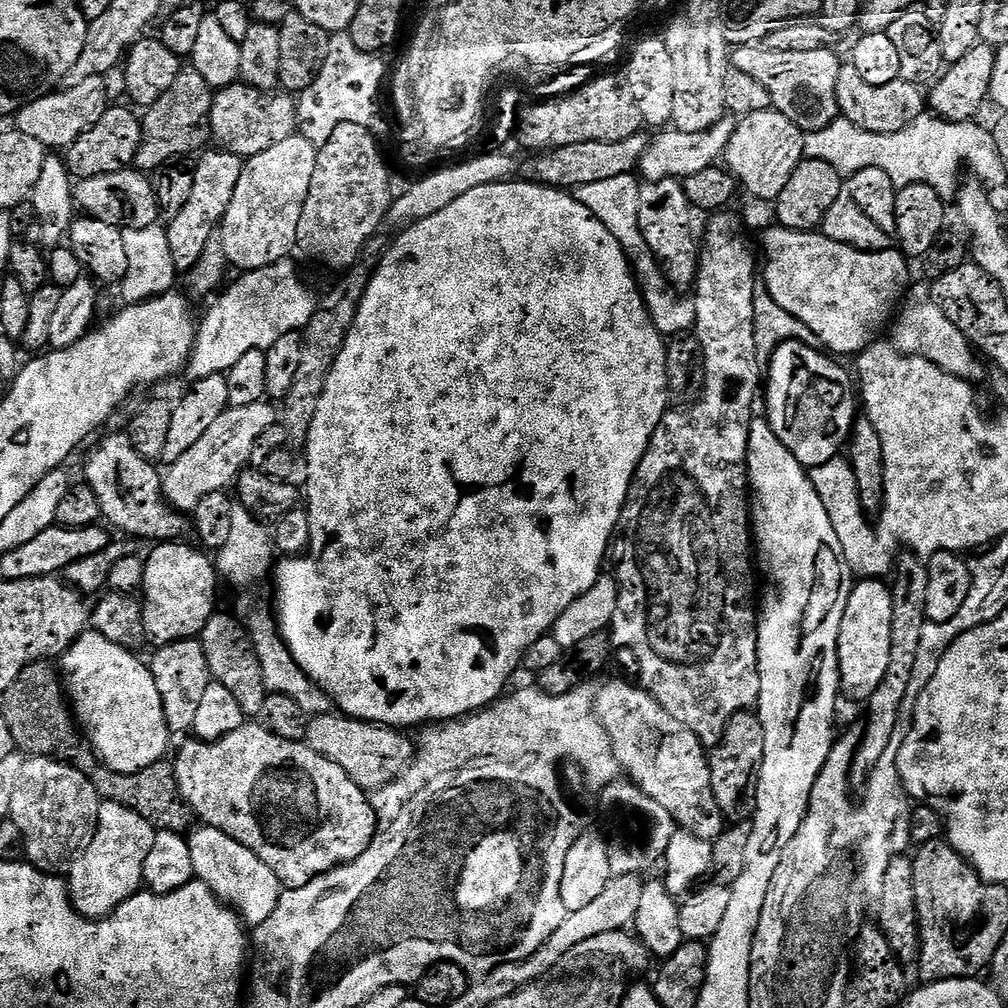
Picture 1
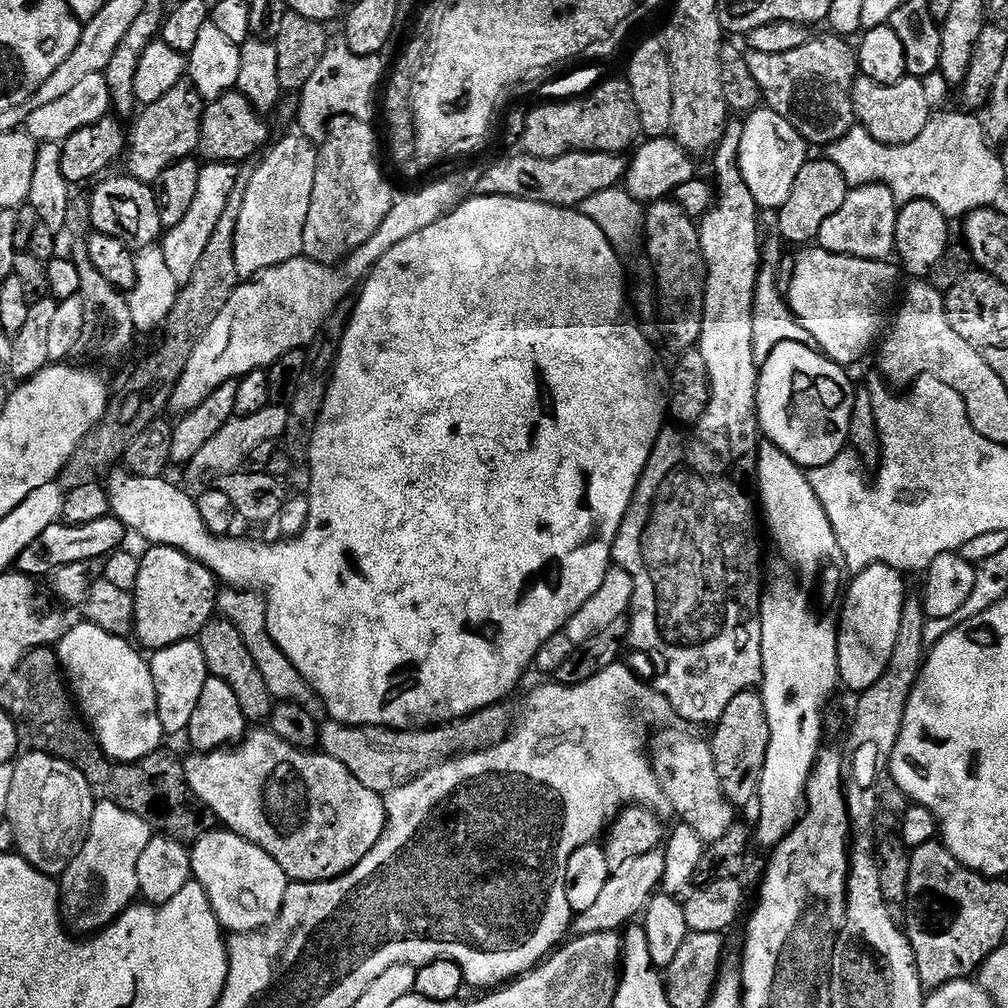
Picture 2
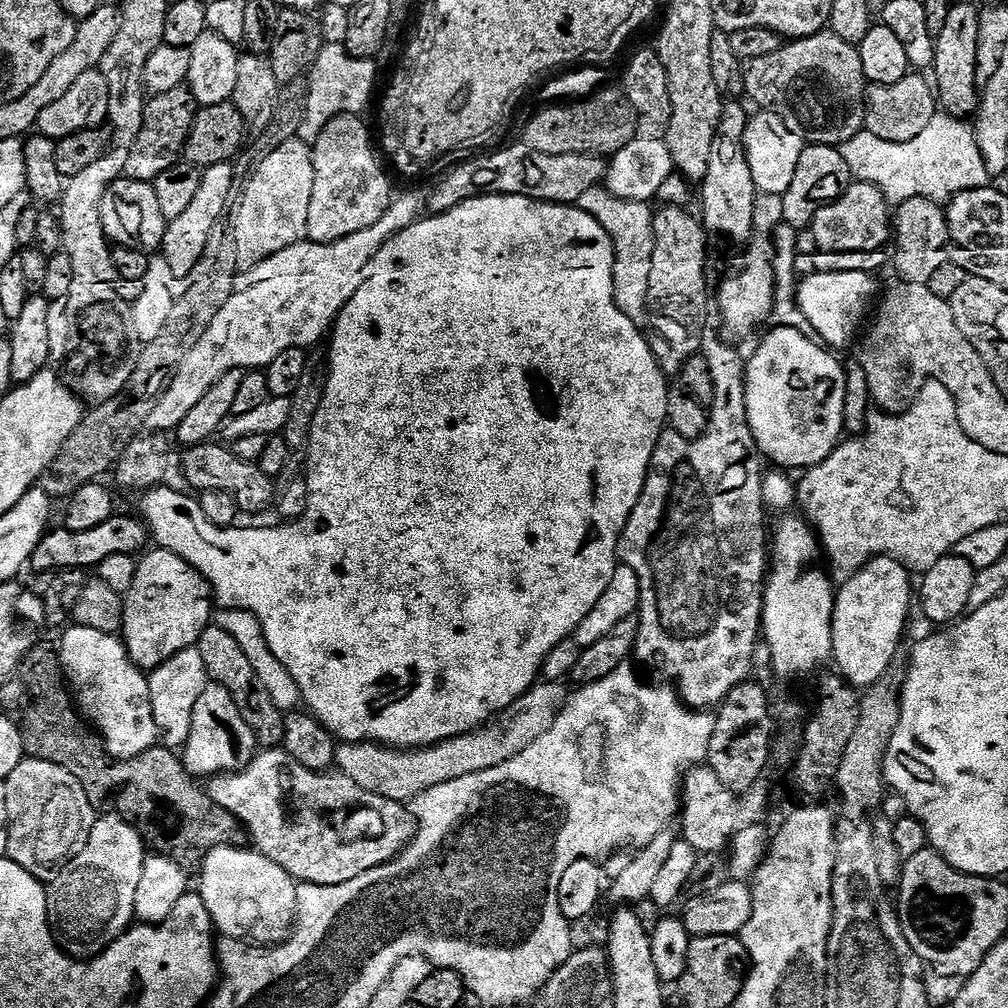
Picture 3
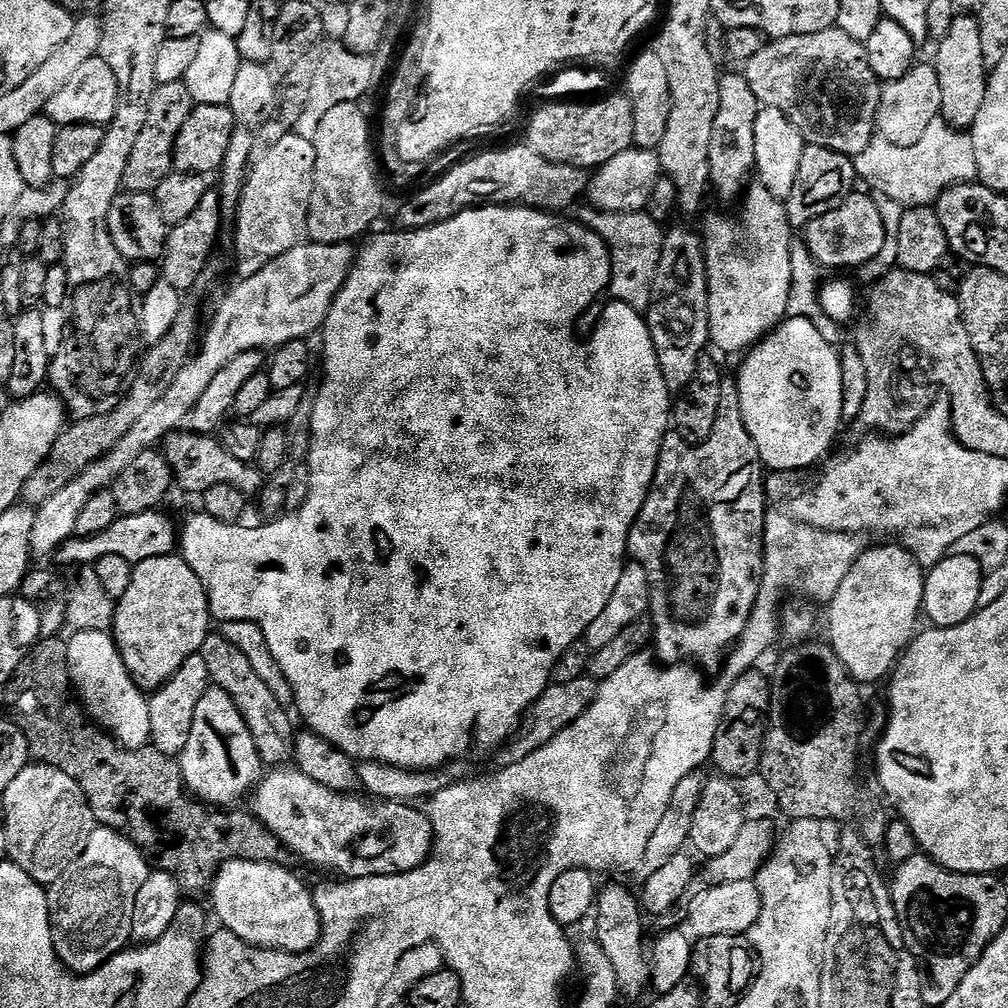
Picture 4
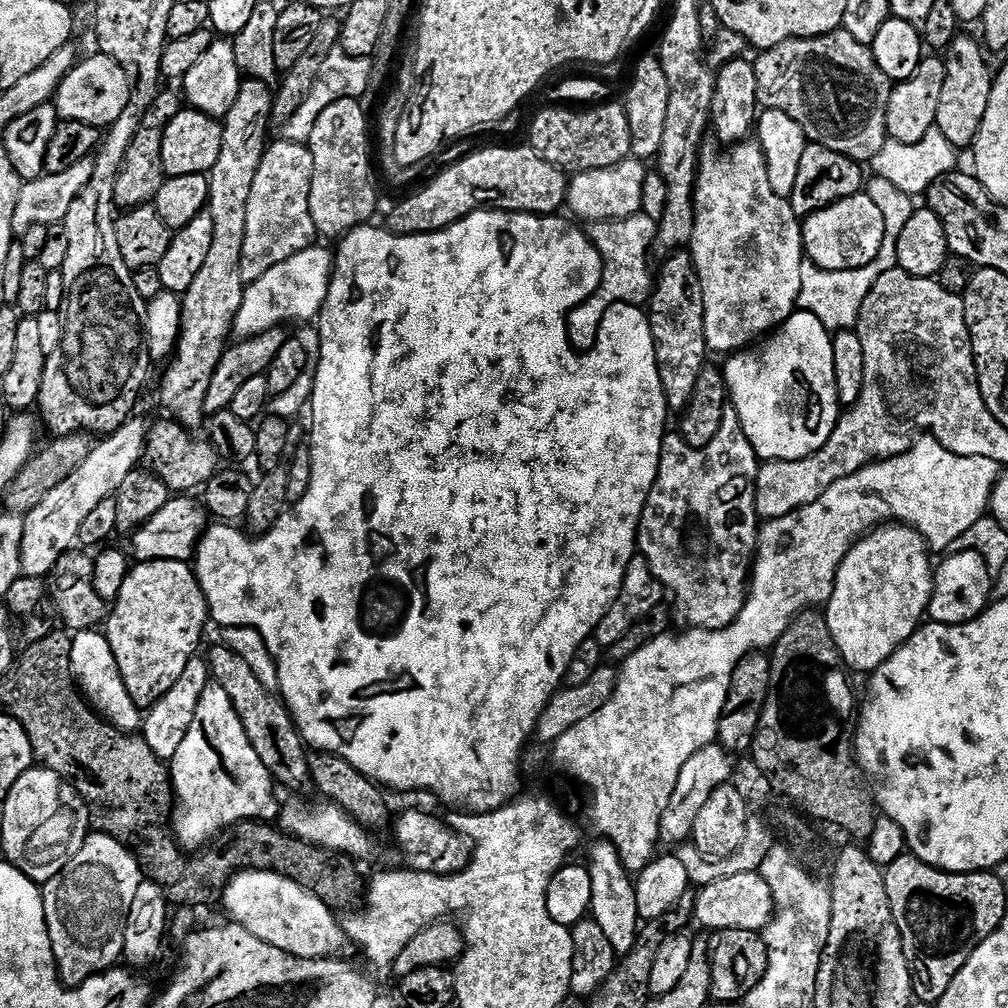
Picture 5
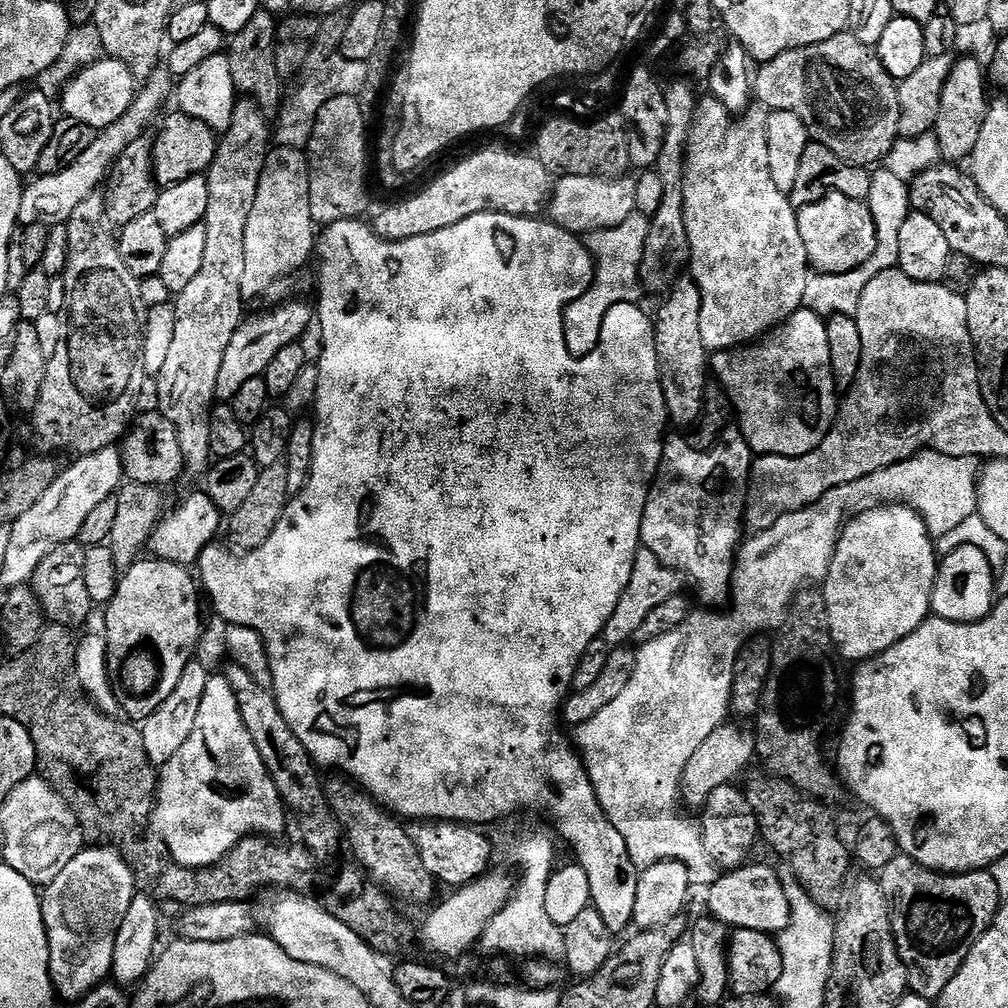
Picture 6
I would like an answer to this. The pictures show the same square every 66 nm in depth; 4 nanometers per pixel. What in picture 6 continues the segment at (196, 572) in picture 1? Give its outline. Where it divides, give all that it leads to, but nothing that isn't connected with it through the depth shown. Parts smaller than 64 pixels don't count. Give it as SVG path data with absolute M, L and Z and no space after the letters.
M141 558L135 564L121 575L119 582L116 584L116 593L114 598L106 606L108 612L104 616L104 628L102 635L108 641L108 673L112 679L112 689L118 698L121 709L129 717L140 716L139 718L146 718L150 714L154 714L154 710L158 710L158 706L162 706L162 702L166 702L166 698L170 698L170 694L174 694L174 686L178 686L178 681L182 678L182 670L186 670L186 666L194 658L192 652L196 648L196 643L200 640L200 596L202 600L202 592L198 587L198 580L195 575L192 576L187 567L183 564L175 564L169 560L158 560L155 558Z

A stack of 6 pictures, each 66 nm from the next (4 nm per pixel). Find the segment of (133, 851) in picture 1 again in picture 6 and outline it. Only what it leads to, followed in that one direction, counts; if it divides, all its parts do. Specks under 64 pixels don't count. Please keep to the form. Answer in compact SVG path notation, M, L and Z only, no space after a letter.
M107 846L85 847L66 865L66 870L62 870L62 874L58 874L58 878L54 878L54 882L50 882L43 889L40 905L50 946L50 974L52 985L56 987L56 995L61 1001L83 1000L107 981L104 979L112 976L114 944L118 938L118 930L122 930L126 910L130 910L130 902L136 895L138 887L132 877L131 866L116 849Z

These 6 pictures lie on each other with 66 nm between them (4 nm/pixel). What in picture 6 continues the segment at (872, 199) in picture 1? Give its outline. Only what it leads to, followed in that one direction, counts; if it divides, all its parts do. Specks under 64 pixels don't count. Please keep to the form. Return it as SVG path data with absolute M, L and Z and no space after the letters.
M829 192L818 202L799 208L796 217L809 265L817 273L840 275L862 266L874 254L877 230L865 201L852 200L841 192Z

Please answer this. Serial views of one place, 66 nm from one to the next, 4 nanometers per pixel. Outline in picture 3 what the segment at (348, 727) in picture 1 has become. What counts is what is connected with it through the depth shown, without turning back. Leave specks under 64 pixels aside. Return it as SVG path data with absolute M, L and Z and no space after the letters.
M539 681L526 695L516 699L506 711L499 712L488 723L462 736L431 744L429 748L401 750L371 742L341 743L336 750L335 767L346 778L358 782L362 790L370 790L370 794L401 802L415 801L426 790L442 786L442 782L454 782L454 778L466 778L466 774L478 774L482 770L502 766L502 762L522 754L531 742L536 742L552 728L570 696L569 689L564 687L559 681Z

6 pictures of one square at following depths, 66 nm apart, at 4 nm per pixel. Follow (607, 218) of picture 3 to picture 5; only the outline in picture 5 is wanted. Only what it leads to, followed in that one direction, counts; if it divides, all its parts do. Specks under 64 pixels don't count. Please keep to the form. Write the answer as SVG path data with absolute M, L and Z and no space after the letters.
M637 214L621 220L593 220L587 225L588 237L590 242L594 242L604 269L598 290L594 290L584 304L575 305L568 316L568 341L577 352L588 352L595 346L602 318L606 318L606 310L610 310L610 306L644 306L652 299L654 268L648 265L648 255L651 257L654 252L657 223L654 218Z

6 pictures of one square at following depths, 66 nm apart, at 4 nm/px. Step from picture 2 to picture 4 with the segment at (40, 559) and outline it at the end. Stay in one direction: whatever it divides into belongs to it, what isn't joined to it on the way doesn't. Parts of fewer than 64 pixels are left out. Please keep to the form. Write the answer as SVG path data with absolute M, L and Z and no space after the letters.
M153 510L142 514L119 515L114 526L93 536L75 535L62 545L54 557L55 563L76 564L75 566L95 566L102 558L115 554L126 558L133 566L146 562L146 558L170 556L178 548L178 524L175 524L164 510Z

